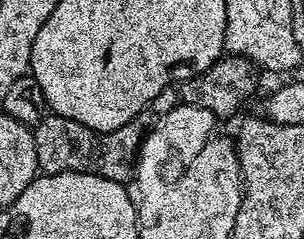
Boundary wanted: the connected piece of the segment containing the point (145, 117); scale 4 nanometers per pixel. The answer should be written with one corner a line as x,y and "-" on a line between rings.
171,88
160,92
160,96
156,96
156,100
152,100
147,109
128,120
124,128
116,128
112,132
96,132
76,120
68,120
53,112
47,113
46,118
33,127
39,171
44,174
80,172
104,176
123,184
129,183
138,165
138,151
142,148
142,139
146,137
148,128
153,127
156,120
161,120
165,114
172,112
172,108
180,105
176,91
177,89

